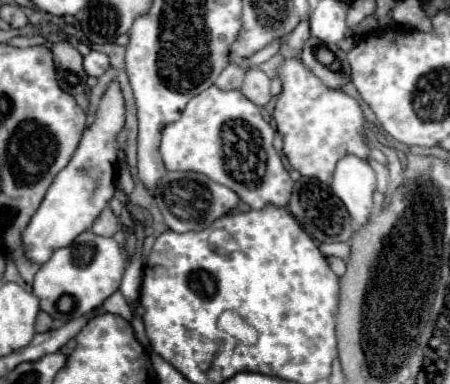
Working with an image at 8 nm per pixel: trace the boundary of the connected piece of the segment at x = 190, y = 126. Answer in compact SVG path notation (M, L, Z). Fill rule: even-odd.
M213 85L187 103L181 119L165 127L161 157L169 171L197 171L231 187L251 209L263 209L267 203L285 207L293 181L273 149L273 137L273 127L261 117L255 103L241 91L223 91Z

